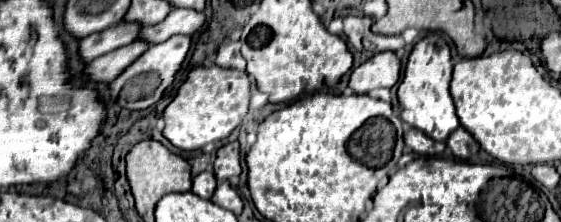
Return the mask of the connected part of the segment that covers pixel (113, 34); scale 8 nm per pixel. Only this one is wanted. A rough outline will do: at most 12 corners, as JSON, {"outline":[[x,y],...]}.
{"outline":[[120,21],[80,41],[90,63],[136,41],[142,25]]}

